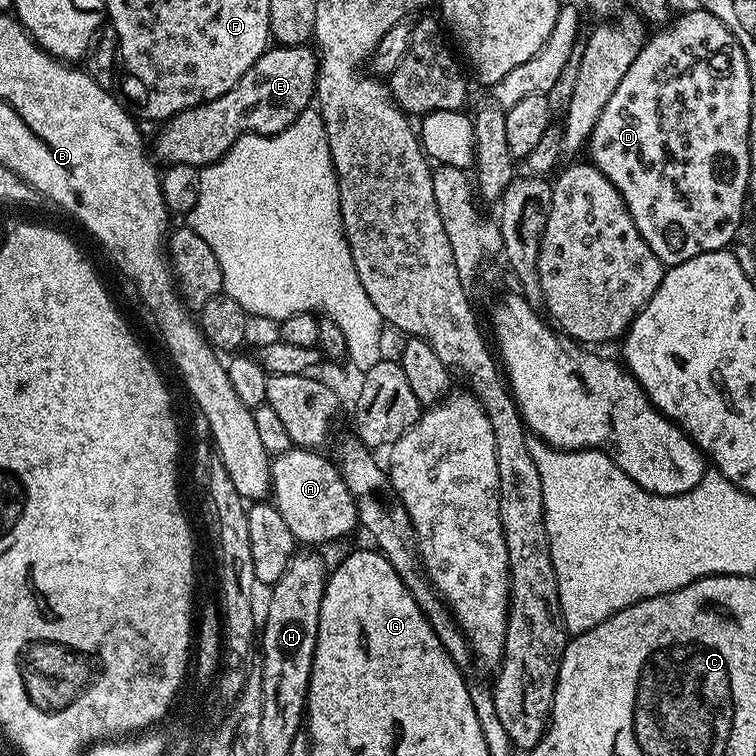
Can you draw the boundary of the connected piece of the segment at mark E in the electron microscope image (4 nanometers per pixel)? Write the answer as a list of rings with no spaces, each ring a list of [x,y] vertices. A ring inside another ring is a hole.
[[[306,46],[269,47],[227,94],[163,121],[164,129],[156,140],[157,154],[172,166],[207,166],[220,159],[242,135],[273,136],[286,130],[314,100],[318,56],[309,50]]]

